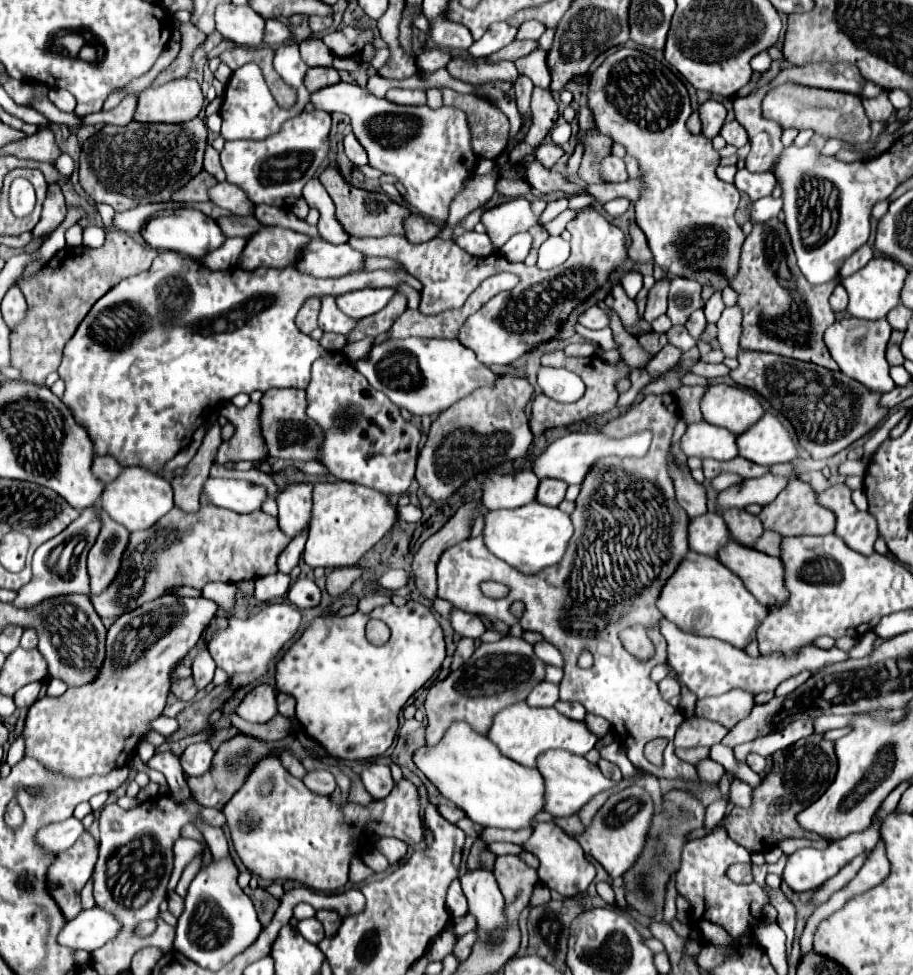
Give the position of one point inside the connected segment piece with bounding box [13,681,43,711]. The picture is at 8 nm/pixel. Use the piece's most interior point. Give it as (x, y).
(26, 696)

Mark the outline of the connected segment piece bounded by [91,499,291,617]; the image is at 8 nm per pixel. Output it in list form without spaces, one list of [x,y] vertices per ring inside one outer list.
[[[201,499],[201,511],[197,515],[181,515],[177,507],[157,523],[153,531],[135,531],[129,539],[129,551],[125,551],[125,563],[121,563],[121,575],[101,593],[91,597],[95,611],[99,617],[119,617],[125,611],[133,611],[147,601],[153,601],[163,595],[173,585],[189,585],[195,589],[203,589],[209,581],[251,581],[257,577],[265,577],[277,571],[277,555],[289,545],[289,537],[279,529],[277,519],[267,515],[265,511],[253,511],[249,515],[233,513],[229,509],[219,509],[207,505]]]

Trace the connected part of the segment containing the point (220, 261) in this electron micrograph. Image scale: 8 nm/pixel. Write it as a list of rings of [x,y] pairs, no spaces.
[[[243,237],[225,239],[225,243],[217,251],[213,251],[213,255],[205,255],[203,263],[213,271],[235,267],[241,251],[245,249],[245,245],[247,245],[247,239],[243,239]]]

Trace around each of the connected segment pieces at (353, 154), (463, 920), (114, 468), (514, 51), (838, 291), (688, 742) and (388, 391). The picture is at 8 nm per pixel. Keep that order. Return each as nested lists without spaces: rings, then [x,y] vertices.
[[[349,133],[345,137],[345,155],[351,159],[351,163],[355,167],[361,167],[361,165],[367,165],[367,155],[365,155],[365,149],[359,145],[359,141],[355,139],[353,133]]]
[[[463,915],[463,917],[459,917],[459,919],[453,919],[451,921],[451,931],[457,935],[457,937],[461,937],[461,935],[465,935],[465,933],[469,933],[469,931],[473,931],[475,929],[475,919],[471,917],[471,915]]]
[[[95,457],[93,461],[93,473],[107,485],[107,483],[113,483],[119,475],[121,475],[123,467],[113,459],[113,457]]]
[[[513,41],[513,43],[509,43],[507,47],[499,49],[497,53],[489,55],[487,61],[491,61],[491,63],[499,63],[499,61],[517,61],[519,57],[531,53],[535,47],[537,47],[537,41]]]
[[[841,283],[835,287],[829,303],[831,303],[831,309],[833,309],[835,313],[845,311],[845,307],[847,307],[847,291],[845,291],[845,287],[843,287]]]
[[[689,717],[677,729],[675,747],[697,747],[697,745],[713,747],[713,745],[721,743],[727,733],[729,733],[729,729],[723,727],[721,723],[701,719],[701,717]]]
[[[397,339],[393,343],[375,345],[367,361],[357,361],[357,371],[371,387],[383,391],[397,407],[405,407],[413,415],[435,415],[449,409],[459,399],[469,397],[481,387],[493,387],[497,375],[481,365],[477,355],[457,339]]]

